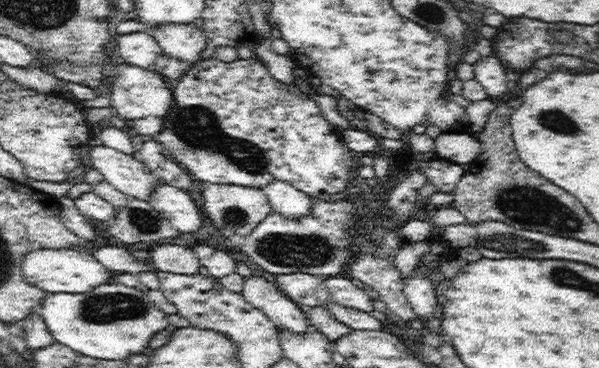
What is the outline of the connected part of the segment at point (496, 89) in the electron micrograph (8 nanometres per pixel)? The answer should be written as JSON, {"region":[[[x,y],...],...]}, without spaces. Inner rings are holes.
{"region":[[[481,56],[472,66],[474,78],[485,88],[488,99],[499,102],[509,92],[506,69],[497,56]]]}

